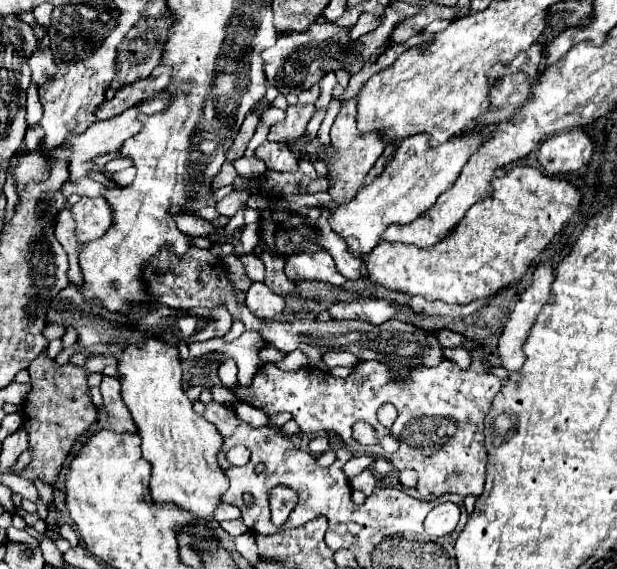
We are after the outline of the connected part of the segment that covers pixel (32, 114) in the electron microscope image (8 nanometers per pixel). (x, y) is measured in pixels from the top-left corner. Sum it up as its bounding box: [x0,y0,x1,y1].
[26,83,43,128]

